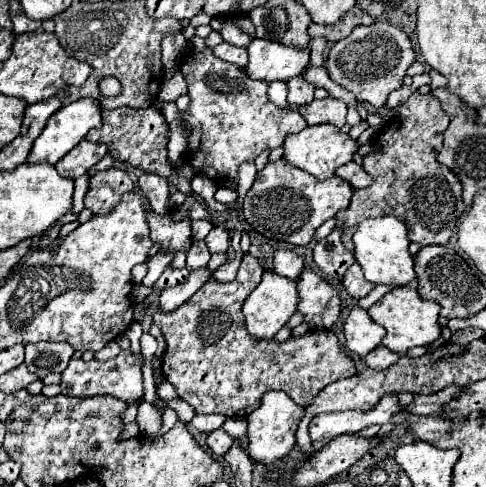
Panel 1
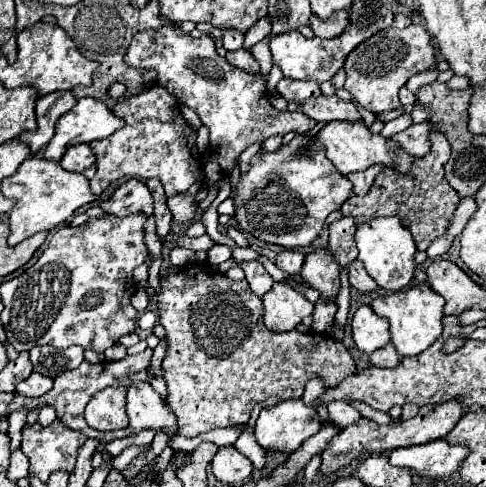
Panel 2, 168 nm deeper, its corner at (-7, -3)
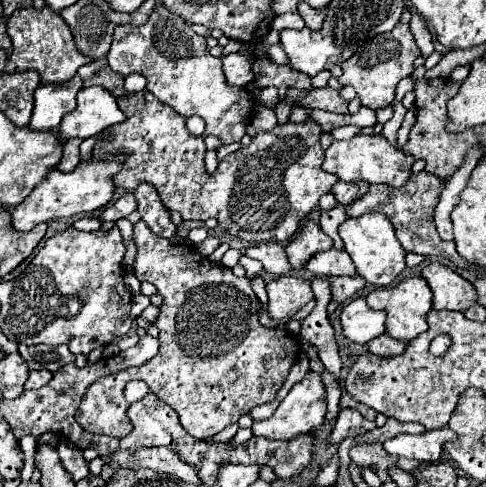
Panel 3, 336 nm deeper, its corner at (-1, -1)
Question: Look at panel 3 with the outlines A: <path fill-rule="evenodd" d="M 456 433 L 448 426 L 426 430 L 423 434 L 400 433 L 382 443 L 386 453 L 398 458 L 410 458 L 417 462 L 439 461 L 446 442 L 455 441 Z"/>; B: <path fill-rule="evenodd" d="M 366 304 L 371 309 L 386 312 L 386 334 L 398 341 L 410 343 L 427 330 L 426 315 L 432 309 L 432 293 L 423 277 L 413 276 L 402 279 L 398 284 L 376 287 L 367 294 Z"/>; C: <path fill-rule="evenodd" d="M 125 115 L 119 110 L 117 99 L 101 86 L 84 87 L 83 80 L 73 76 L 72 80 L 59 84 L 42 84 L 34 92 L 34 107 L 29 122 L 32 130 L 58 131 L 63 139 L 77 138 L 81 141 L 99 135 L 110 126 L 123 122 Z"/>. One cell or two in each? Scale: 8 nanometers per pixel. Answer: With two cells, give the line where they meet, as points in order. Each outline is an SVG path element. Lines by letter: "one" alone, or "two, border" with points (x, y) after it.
A: one
B: one
C: two, border (83, 86), (76, 93), (74, 108), (60, 120), (57, 130)

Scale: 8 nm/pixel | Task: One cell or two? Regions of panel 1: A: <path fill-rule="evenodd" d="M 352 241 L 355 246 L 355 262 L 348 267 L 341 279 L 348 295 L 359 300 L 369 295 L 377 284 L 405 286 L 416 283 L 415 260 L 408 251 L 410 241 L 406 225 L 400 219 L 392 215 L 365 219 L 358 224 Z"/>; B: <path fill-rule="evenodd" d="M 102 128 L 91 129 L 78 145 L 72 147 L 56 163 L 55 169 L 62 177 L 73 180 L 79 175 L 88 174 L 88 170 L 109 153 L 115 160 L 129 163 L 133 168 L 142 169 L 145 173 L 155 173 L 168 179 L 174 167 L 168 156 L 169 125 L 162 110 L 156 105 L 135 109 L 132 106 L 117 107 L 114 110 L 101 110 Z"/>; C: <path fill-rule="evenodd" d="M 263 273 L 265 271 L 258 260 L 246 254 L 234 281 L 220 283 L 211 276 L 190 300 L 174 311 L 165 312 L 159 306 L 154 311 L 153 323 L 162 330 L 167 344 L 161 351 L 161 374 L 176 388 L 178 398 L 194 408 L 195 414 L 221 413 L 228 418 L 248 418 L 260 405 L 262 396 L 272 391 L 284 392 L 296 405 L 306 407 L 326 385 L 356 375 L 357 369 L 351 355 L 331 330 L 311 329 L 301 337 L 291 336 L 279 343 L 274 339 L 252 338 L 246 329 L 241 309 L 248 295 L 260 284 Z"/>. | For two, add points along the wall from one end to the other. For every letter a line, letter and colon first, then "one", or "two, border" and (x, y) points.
A: two, border (355, 262), (359, 265), (363, 276), (374, 285)
B: two, border (85, 139), (92, 143), (101, 143), (108, 152)
C: one

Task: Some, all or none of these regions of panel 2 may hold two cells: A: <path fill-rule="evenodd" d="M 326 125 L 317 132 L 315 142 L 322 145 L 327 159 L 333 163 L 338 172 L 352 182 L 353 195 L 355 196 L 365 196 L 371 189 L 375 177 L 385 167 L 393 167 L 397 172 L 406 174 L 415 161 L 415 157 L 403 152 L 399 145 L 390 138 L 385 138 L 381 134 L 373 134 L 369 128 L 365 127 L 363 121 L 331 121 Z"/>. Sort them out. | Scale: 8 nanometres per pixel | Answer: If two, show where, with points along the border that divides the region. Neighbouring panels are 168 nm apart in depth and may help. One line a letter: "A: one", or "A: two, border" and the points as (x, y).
A: two, border (386, 166), (383, 163), (375, 163), (365, 169), (353, 171), (347, 176)

